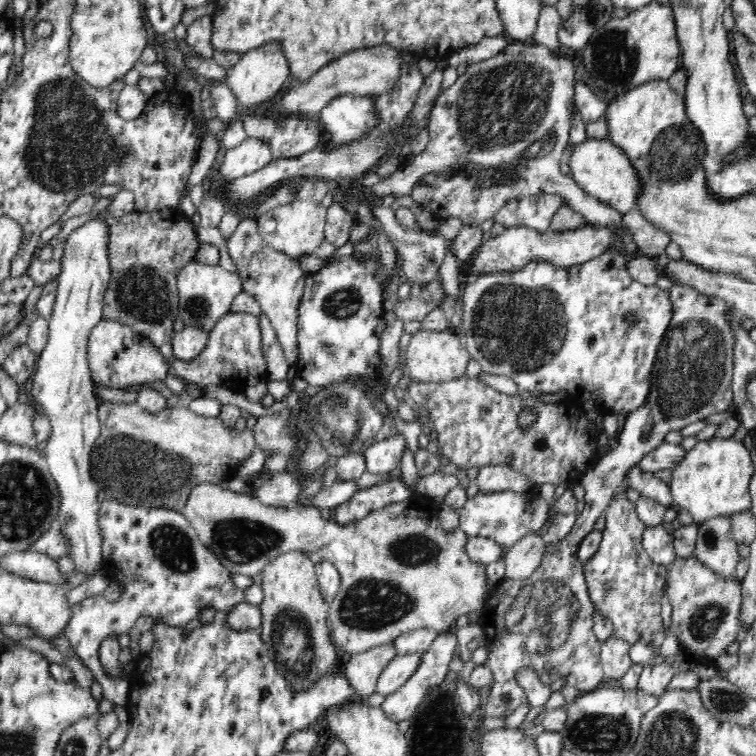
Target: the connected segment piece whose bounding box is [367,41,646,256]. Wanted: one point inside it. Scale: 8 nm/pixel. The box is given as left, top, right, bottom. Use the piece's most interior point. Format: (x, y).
(498, 133)

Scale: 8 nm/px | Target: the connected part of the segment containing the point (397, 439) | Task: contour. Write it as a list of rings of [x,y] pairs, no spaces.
[[[390,435],[385,440],[368,442],[368,448],[362,450],[366,468],[370,474],[388,474],[401,464],[402,454],[407,444],[402,435]]]

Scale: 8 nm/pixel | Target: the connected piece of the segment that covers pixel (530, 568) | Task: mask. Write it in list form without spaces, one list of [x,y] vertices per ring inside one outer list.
[[[530,532],[522,536],[508,552],[504,553],[504,579],[524,580],[528,578],[540,566],[545,546],[546,543],[538,532]]]

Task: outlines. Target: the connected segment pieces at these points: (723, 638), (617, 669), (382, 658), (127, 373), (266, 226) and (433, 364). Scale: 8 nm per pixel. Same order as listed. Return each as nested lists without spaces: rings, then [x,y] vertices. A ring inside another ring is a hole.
[[[694,555],[690,558],[676,557],[666,567],[665,590],[672,605],[672,631],[678,637],[679,646],[692,656],[716,662],[741,631],[741,583],[716,574]]]
[[[614,636],[602,643],[600,663],[604,677],[618,680],[633,666],[630,659],[630,644]]]
[[[392,642],[350,656],[344,665],[343,674],[346,675],[348,685],[352,687],[352,700],[366,701],[367,697],[374,694],[380,674],[390,660],[398,655],[397,652]]]
[[[104,318],[90,333],[87,342],[87,359],[93,382],[102,384],[106,388],[123,389],[130,385],[160,382],[171,370],[171,361],[166,360],[146,337],[135,333],[121,322]]]
[[[296,200],[266,211],[258,218],[258,225],[266,244],[289,258],[300,260],[304,256],[314,255],[320,242],[325,239],[326,215],[327,209],[320,203]]]
[[[420,328],[412,334],[405,352],[407,378],[420,383],[437,383],[438,380],[456,380],[466,375],[470,360],[469,352],[462,339],[449,331],[429,331]]]

